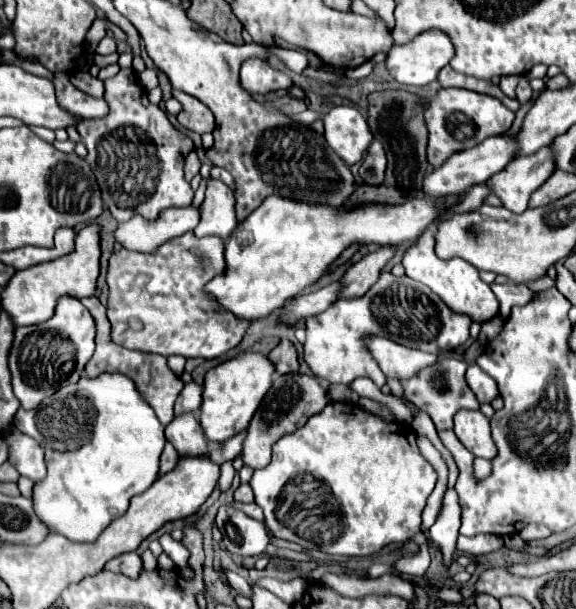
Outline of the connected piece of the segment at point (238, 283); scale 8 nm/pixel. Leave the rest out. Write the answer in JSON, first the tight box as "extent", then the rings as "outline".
{"extent":[207,194,457,320],"outline":[[[277,194],[267,196],[259,208],[255,208],[243,222],[237,224],[231,242],[225,244],[225,260],[227,272],[223,276],[213,278],[207,284],[207,290],[235,316],[245,316],[247,320],[257,320],[269,316],[273,310],[281,308],[289,298],[313,286],[335,262],[335,258],[349,246],[369,246],[369,244],[413,244],[421,232],[439,218],[439,212],[447,208],[447,204],[455,204],[457,196],[447,196],[441,204],[431,204],[427,200],[415,198],[405,204],[359,204],[351,210],[331,208],[329,204],[303,202],[293,198],[283,198]]]}

